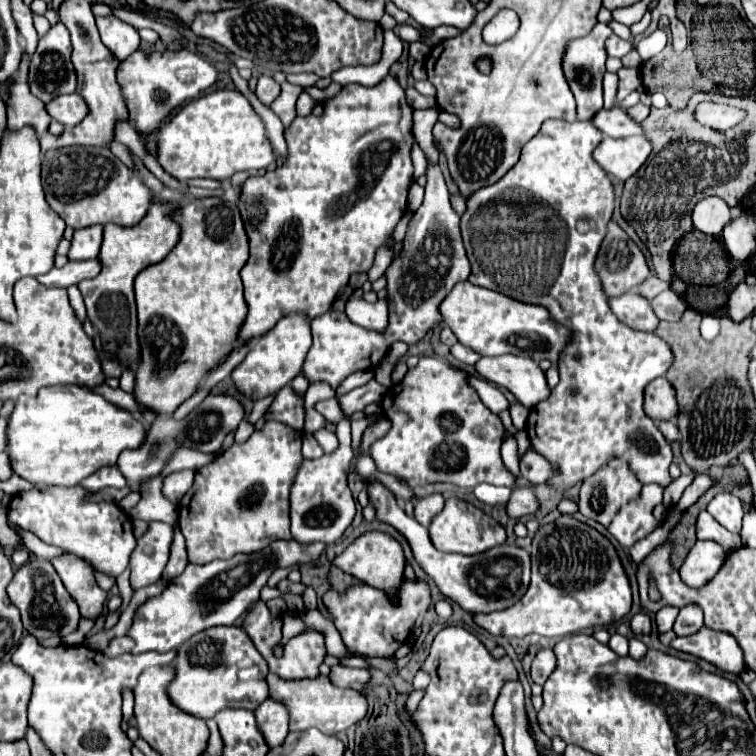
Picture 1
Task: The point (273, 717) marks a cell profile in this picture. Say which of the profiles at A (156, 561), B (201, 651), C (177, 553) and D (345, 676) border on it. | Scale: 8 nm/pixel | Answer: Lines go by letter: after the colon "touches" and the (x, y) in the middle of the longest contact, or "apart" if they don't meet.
A: apart
B: touches (260, 703)
C: apart
D: apart

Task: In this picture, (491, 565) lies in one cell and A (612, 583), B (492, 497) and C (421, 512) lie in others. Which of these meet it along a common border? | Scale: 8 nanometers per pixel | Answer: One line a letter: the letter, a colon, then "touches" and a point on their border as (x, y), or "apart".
A: touches (519, 599)
B: apart
C: touches (419, 523)

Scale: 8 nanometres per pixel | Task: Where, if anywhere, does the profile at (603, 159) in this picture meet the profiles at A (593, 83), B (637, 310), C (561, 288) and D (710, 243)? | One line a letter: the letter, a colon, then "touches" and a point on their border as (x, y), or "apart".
A: apart
B: apart
C: touches (594, 158)
D: apart

